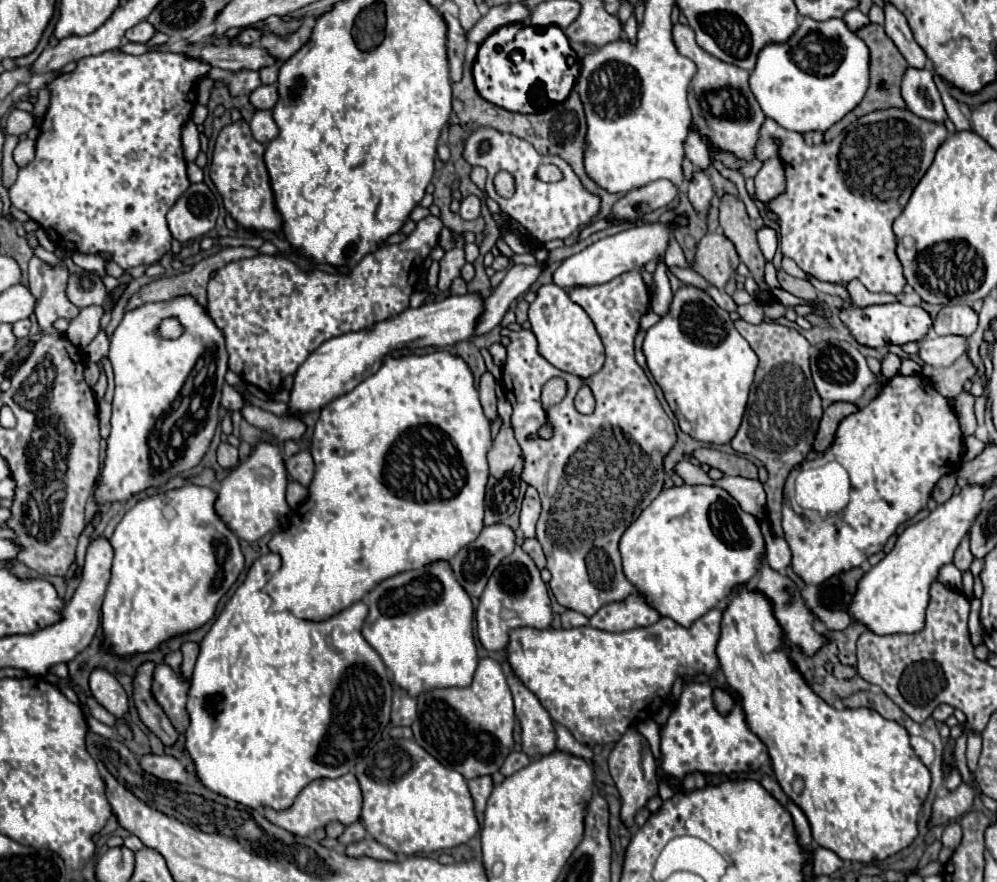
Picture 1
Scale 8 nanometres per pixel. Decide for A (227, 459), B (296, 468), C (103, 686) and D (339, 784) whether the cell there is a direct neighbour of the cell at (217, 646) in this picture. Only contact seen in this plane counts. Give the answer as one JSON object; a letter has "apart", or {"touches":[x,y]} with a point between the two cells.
{"A":"apart","B":"apart","C":"apart","D":{"touches":[302,790]}}

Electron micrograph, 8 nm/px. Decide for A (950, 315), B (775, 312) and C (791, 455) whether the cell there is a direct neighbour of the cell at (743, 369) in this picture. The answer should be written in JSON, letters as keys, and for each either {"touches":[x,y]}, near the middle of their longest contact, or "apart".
{"A":"apart","B":"apart","C":{"touches":[753,376]}}

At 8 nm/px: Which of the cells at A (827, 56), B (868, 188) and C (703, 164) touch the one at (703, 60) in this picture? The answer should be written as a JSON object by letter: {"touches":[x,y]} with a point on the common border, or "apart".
{"A":{"touches":[755,97]},"B":{"touches":[758,138]},"C":{"touches":[701,136]}}

